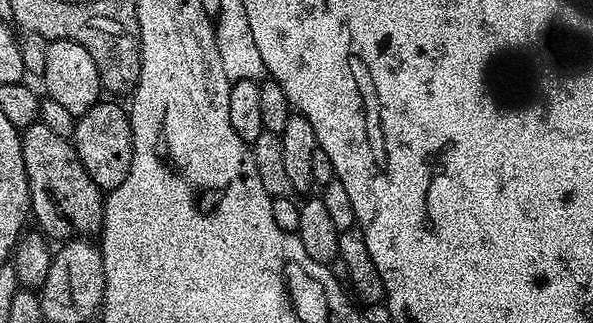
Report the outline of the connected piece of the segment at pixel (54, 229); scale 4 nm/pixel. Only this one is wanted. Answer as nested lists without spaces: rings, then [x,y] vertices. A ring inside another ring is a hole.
[[[41,121],[22,131],[22,135],[21,152],[25,156],[34,225],[51,240],[90,239],[98,235],[103,228],[105,194],[93,180],[89,180],[89,172],[85,172],[74,145],[57,136],[57,132],[45,128]]]

